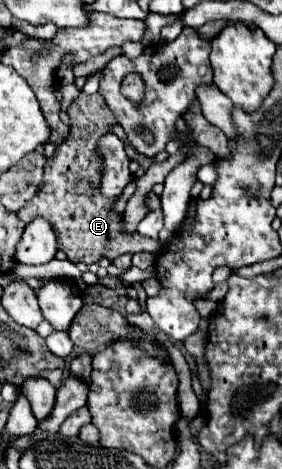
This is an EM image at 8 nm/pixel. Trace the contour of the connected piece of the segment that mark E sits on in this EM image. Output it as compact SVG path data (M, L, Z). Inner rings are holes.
M80 92L76 100L72 100L68 108L70 116L70 134L64 140L56 154L46 160L44 178L38 194L24 206L18 216L20 220L28 222L36 216L46 218L58 238L58 248L68 256L68 260L94 264L100 258L114 260L126 252L134 254L140 250L154 252L158 246L156 240L150 240L140 234L130 234L124 230L124 216L114 212L116 198L108 198L100 194L100 176L104 176L104 158L98 152L98 140L112 132L118 124L116 116L110 114L108 104L102 100L102 94L96 92L92 96ZM90 192L90 194L86 194Z

